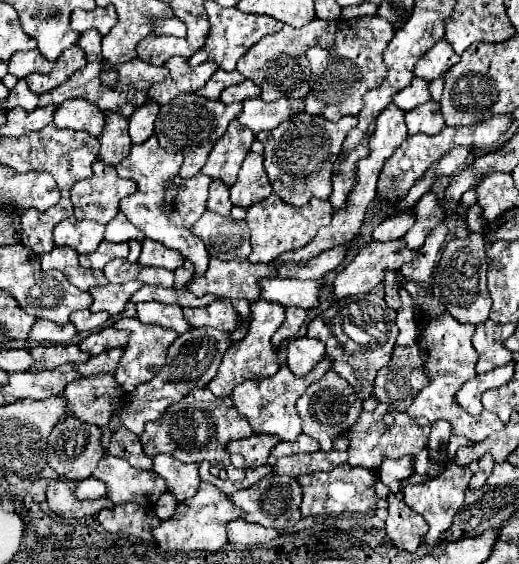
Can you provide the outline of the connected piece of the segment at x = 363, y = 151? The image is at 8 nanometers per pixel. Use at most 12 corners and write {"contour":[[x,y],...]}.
{"contour":[[369,138],[353,148],[333,174],[333,208],[347,204],[357,178],[357,160],[369,156]]}

